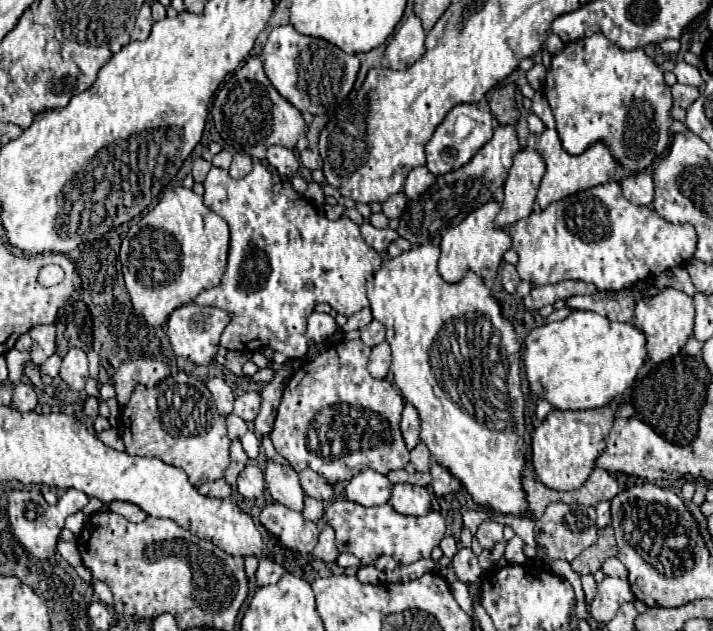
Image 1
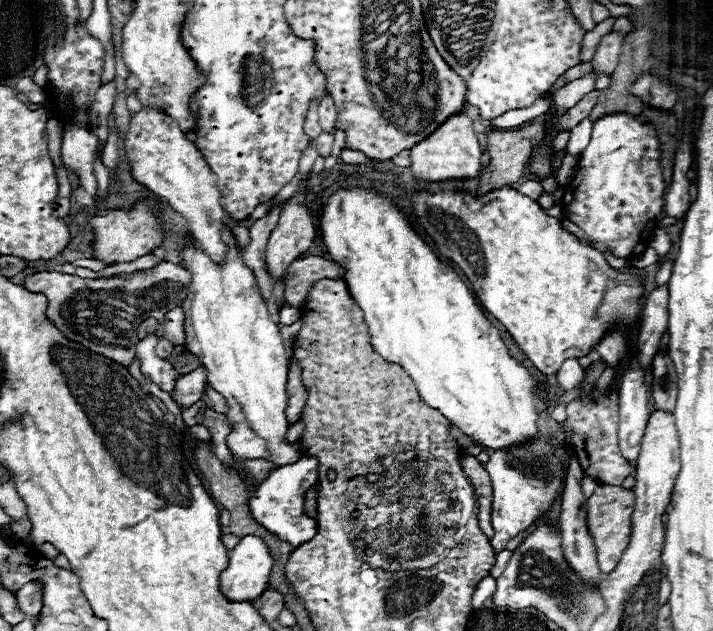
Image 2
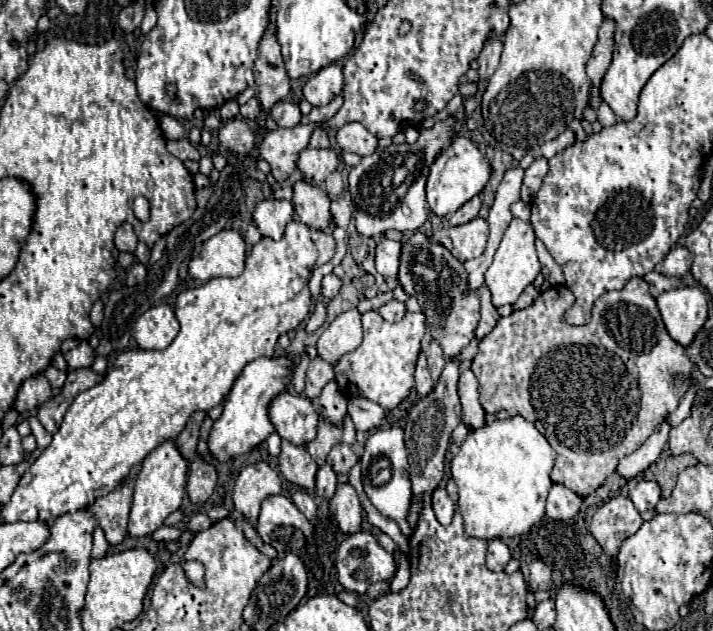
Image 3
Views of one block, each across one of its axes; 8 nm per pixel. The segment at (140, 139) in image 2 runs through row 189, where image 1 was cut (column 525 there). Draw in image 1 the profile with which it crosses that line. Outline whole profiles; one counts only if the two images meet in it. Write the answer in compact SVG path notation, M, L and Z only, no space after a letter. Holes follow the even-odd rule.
M522 148L504 182L504 200L496 216L496 226L508 226L526 218L534 210L538 184L546 172L544 156L534 148Z

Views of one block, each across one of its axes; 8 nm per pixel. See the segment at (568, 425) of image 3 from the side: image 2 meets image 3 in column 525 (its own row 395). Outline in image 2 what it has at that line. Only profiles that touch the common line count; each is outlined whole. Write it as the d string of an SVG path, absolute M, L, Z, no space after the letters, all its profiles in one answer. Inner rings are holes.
M320 280L312 286L308 302L304 306L304 324L296 334L294 342L294 358L302 370L302 382L308 388L308 404L304 406L304 434L302 434L302 450L304 454L316 454L320 462L320 478L328 478L328 472L372 464L380 458L386 458L398 452L400 446L410 446L416 452L430 454L430 458L438 458L448 464L450 472L462 472L458 458L460 450L456 440L450 436L450 422L430 406L426 406L410 376L396 364L388 364L382 356L378 356L370 344L368 326L364 322L364 314L352 300L346 284L342 280Z

